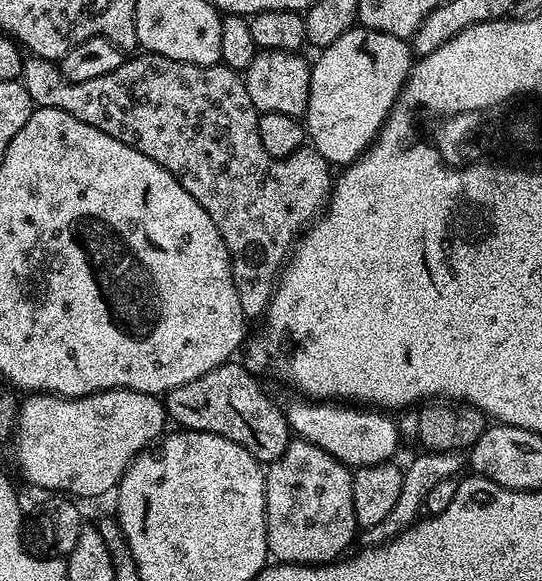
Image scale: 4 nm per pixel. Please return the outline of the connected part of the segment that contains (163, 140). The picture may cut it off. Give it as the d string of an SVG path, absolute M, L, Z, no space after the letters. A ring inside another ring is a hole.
M139 53L131 58L124 61L117 69L113 69L113 73L105 73L105 77L93 77L93 81L77 81L74 83L59 74L59 68L52 60L27 57L23 60L21 82L36 107L61 109L65 113L69 113L69 117L77 117L77 121L85 121L85 125L93 125L93 129L101 129L101 133L109 133L109 137L137 149L137 153L145 153L145 157L157 161L157 165L161 165L161 169L170 173L182 185L185 193L189 193L189 197L193 197L193 201L197 201L197 205L201 205L201 209L205 209L205 213L209 213L209 221L213 221L213 225L217 225L217 233L221 233L221 237L225 241L225 249L231 258L233 285L237 289L237 301L241 301L244 316L262 316L266 312L267 306L271 304L271 296L275 293L275 288L281 278L281 272L284 270L297 240L302 236L308 224L326 208L327 201L331 198L331 188L333 186L332 164L328 163L327 159L321 157L321 153L314 149L295 151L284 159L275 159L269 153L265 153L265 145L261 145L261 133L257 133L257 121L260 112L255 110L253 101L245 89L244 76L231 67L222 65L202 67L185 61L173 61L169 57L161 57L150 53Z

